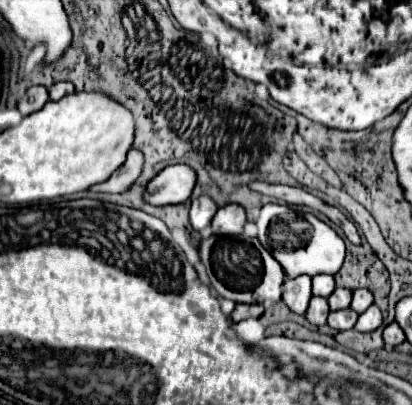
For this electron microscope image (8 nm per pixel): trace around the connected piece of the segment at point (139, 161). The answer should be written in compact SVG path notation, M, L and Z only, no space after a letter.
M132 148L128 152L124 166L120 166L120 170L116 170L116 174L112 174L112 178L108 178L108 182L100 182L90 190L92 192L112 192L112 194L128 192L132 188L132 184L138 180L142 166L144 166L144 154L136 148Z

